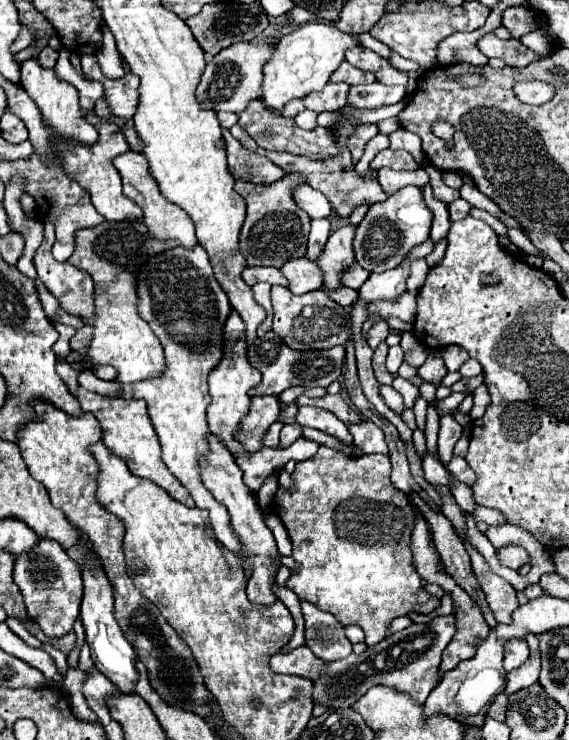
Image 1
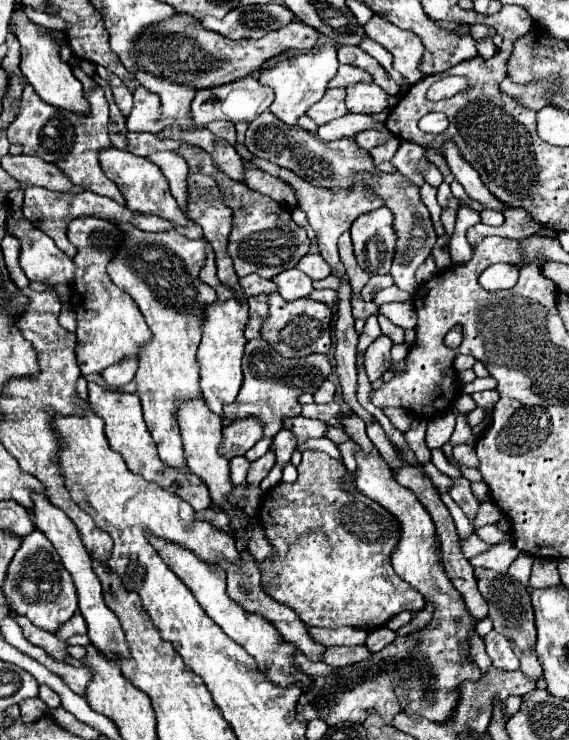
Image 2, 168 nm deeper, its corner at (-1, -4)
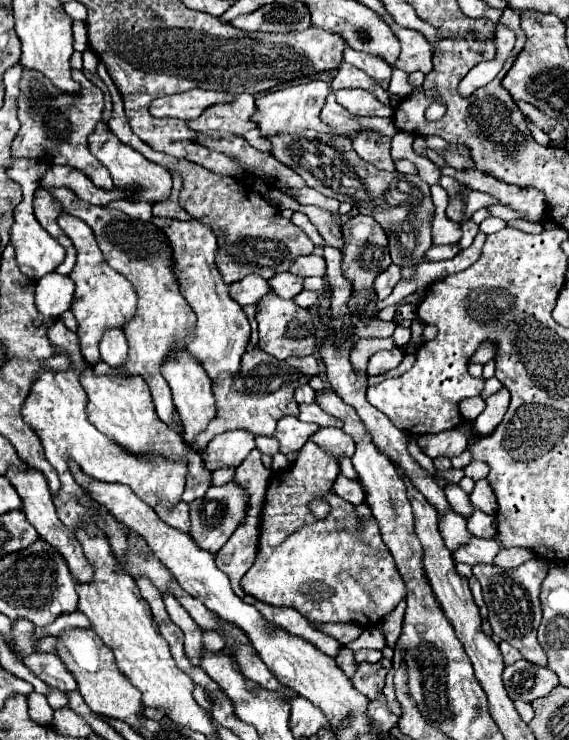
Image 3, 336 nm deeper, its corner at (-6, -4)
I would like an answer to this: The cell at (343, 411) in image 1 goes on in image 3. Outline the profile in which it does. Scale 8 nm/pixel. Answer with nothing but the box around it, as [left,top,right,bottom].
[298,403,336,427]

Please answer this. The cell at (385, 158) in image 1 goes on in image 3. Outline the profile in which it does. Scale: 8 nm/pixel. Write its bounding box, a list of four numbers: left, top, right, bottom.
[352,131,394,171]

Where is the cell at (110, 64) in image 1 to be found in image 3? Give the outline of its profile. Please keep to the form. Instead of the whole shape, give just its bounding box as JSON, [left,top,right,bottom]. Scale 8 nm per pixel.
[98,63,314,283]

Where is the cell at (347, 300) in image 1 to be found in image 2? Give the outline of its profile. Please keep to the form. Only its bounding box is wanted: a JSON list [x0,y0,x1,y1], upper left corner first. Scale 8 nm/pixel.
[309,289,337,309]

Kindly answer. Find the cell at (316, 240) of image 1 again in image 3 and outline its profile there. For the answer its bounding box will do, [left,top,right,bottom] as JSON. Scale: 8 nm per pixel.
[292,213,324,247]

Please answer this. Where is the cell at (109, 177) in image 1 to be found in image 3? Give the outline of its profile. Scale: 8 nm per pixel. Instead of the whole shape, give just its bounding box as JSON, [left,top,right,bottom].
[12,69,114,189]

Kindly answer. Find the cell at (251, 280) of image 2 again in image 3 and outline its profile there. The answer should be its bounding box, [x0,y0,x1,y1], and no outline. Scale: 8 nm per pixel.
[230,275,270,307]

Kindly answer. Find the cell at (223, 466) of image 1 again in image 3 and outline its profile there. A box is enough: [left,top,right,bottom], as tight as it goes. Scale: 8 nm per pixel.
[162,353,216,457]

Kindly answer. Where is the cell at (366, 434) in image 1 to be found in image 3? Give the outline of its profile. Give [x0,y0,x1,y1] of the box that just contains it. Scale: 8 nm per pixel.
[312,427,354,457]

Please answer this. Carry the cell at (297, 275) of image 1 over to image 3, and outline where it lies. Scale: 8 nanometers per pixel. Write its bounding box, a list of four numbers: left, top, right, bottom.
[268,271,304,299]

